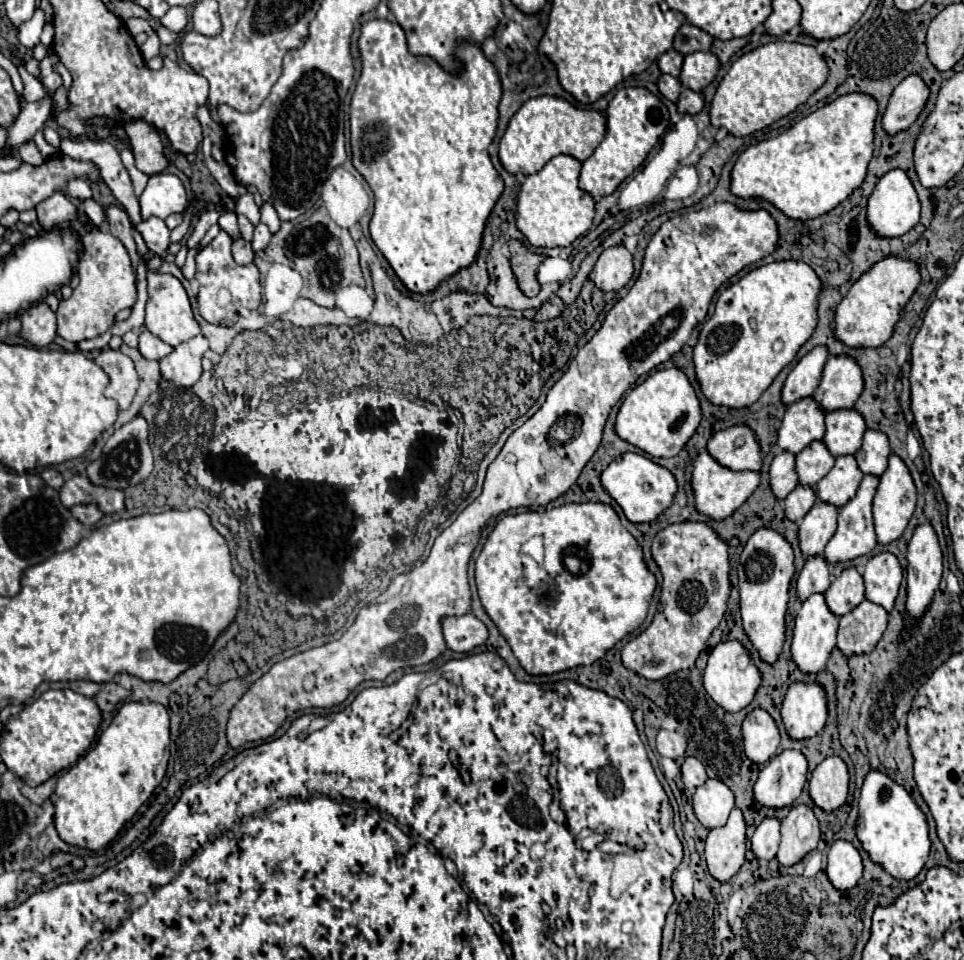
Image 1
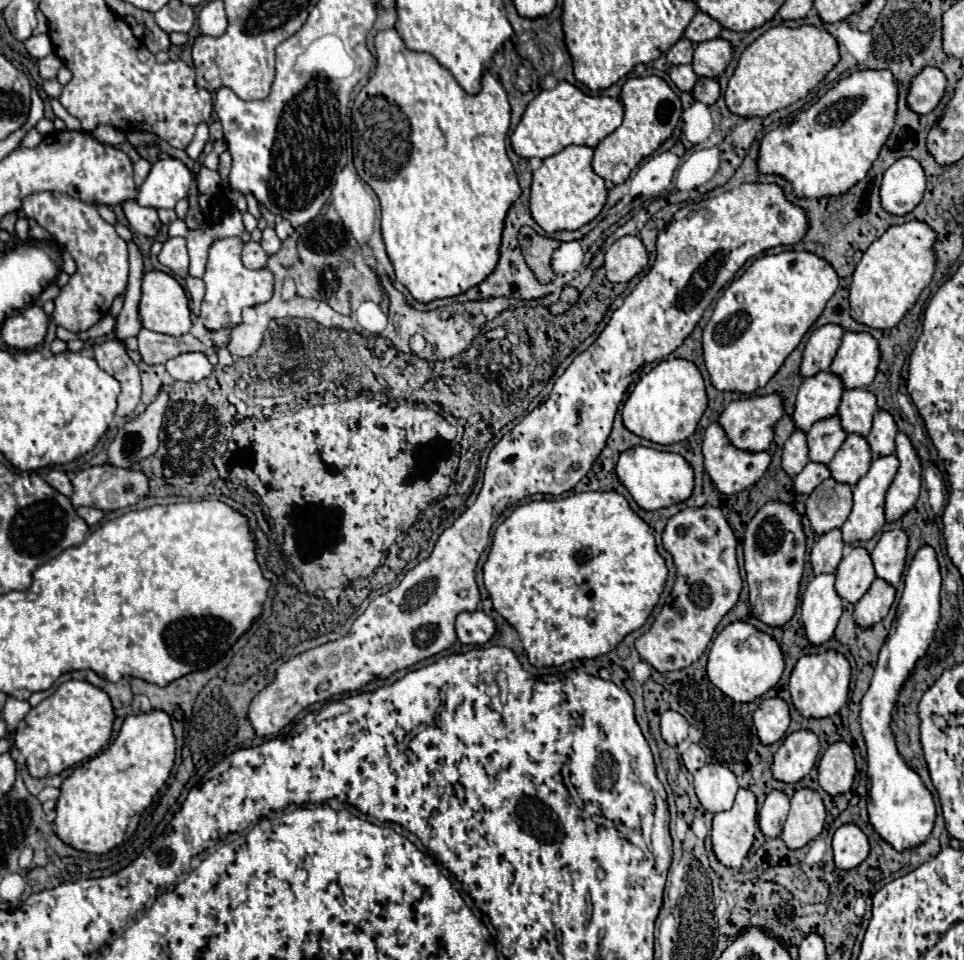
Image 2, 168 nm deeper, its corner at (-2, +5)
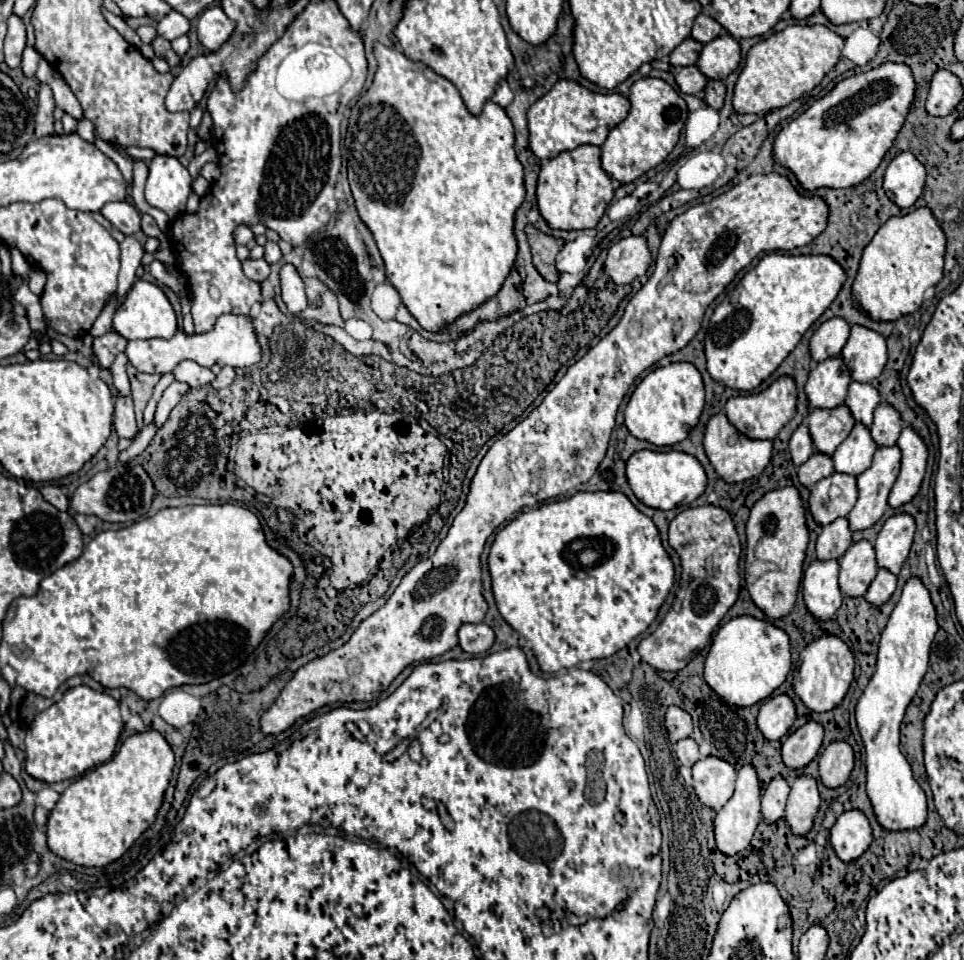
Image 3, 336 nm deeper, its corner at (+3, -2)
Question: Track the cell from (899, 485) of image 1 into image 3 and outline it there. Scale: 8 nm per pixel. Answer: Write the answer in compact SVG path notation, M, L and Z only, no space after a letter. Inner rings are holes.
M903 427L897 447L901 449L903 457L899 477L889 493L889 505L893 509L909 503L913 495L917 495L927 467L927 447L911 427Z

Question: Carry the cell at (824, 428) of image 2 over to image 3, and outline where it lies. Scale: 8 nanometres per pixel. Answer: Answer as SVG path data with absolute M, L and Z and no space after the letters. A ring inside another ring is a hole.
M845 405L835 409L815 409L807 417L807 427L811 433L813 449L817 453L833 455L835 449L847 439L855 421Z

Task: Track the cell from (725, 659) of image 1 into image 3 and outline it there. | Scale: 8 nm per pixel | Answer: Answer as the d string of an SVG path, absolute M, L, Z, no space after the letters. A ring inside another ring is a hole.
M743 615L719 627L707 653L703 677L707 685L727 703L751 707L767 699L787 677L791 669L789 637L767 621Z

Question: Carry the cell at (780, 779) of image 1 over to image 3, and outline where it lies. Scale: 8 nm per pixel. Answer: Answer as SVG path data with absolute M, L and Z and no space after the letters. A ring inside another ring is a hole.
M815 721L805 723L797 731L789 733L787 741L781 747L783 763L789 769L805 769L819 753L823 741L823 727Z

